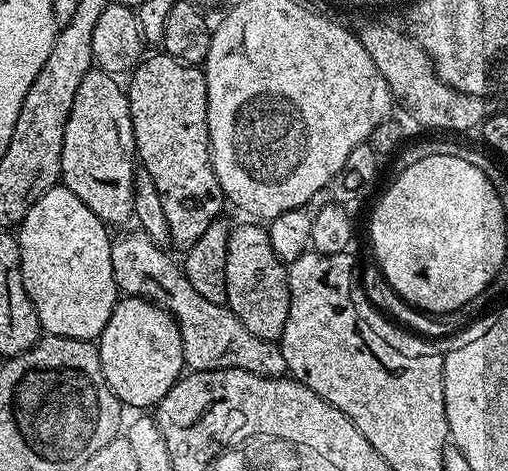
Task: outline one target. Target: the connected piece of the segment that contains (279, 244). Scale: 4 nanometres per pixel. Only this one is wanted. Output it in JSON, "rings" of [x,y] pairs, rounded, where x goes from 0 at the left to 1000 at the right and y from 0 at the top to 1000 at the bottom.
{"rings":[[[722,301],[701,308],[701,316],[685,325],[685,342],[677,342],[677,359],[669,359],[669,367],[661,367],[661,376],[654,376],[654,384],[646,384],[646,393],[630,401],[630,410],[622,410],[622,418],[608,423],[596,439],[567,444],[567,452],[551,452],[551,461],[530,467],[524,493],[535,512],[535,529],[543,546],[565,563],[581,558],[612,522],[614,473],[630,444],[659,427],[675,435],[691,435],[689,431],[701,429],[711,414],[724,412],[744,380],[744,346],[748,346],[748,331],[732,321]]]}

